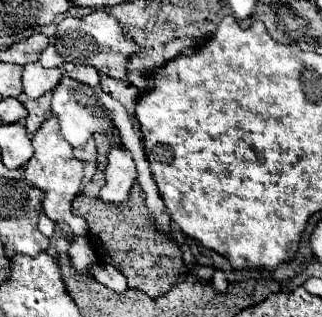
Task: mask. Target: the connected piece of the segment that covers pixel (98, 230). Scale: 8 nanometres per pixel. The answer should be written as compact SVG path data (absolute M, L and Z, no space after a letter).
M98 139L98 169L92 175L90 183L82 187L78 197L72 203L72 213L88 221L88 237L96 251L96 257L102 265L112 265L124 273L130 289L140 289L150 297L164 295L176 283L184 281L188 271L184 267L182 251L178 243L166 233L158 231L152 211L146 207L144 191L138 183L132 185L132 193L122 203L106 203L100 199L100 189L104 185L104 167L108 163L108 145Z

